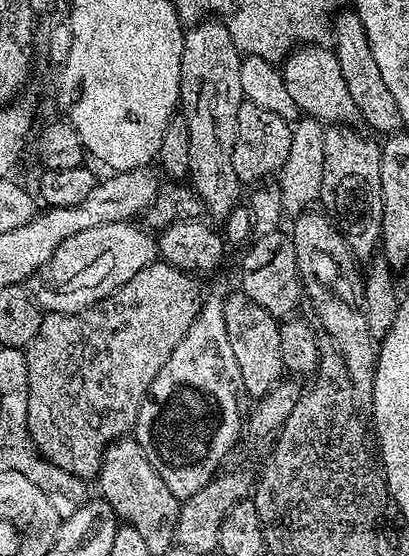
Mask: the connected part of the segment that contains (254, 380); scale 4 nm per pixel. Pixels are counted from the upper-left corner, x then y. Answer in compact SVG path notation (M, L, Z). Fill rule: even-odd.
M239 290L233 292L233 296L229 295L224 302L224 313L226 314L226 334L230 334L230 347L234 349L234 358L236 359L238 370L240 371L238 380L242 385L243 391L245 388L245 390L248 391L250 395L252 395L252 398L259 398L264 396L268 391L271 390L271 388L275 387L275 385L278 384L285 375L284 363L280 357L280 324L278 323L277 317L270 315L270 313L266 310L262 310L262 306L258 306L258 302L254 302L252 299L250 299L246 293Z

